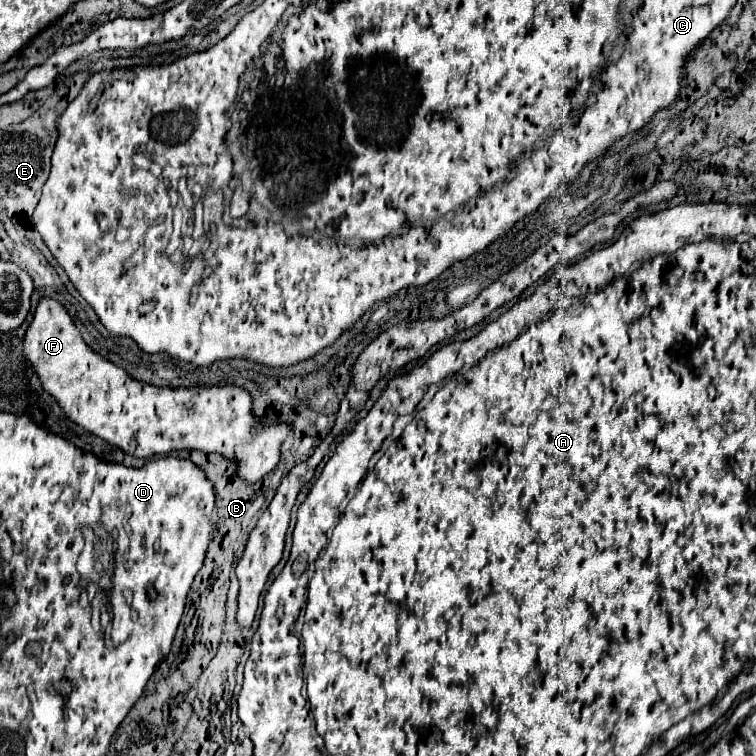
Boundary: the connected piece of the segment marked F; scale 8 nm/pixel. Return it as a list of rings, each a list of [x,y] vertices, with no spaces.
[[[42,299],[34,319],[24,337],[26,359],[36,369],[44,389],[54,395],[66,415],[94,433],[96,437],[120,447],[124,453],[134,457],[154,457],[164,455],[174,449],[200,449],[204,453],[222,453],[238,461],[238,477],[248,483],[258,483],[272,471],[280,461],[280,447],[292,433],[290,425],[274,425],[258,429],[252,415],[252,399],[244,387],[238,385],[212,385],[212,387],[154,387],[150,383],[130,377],[122,367],[94,353],[80,337],[76,325],[72,323],[68,311],[54,299]]]

